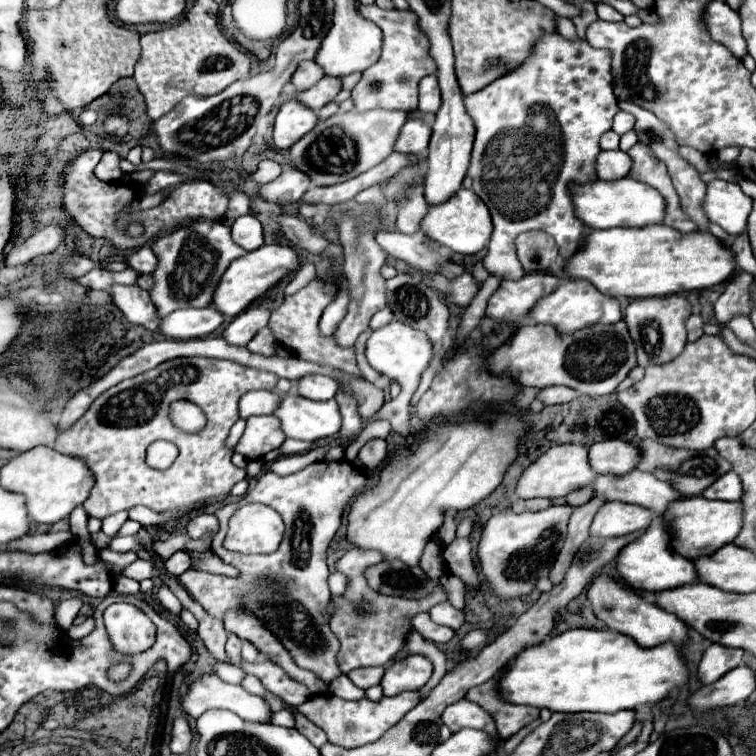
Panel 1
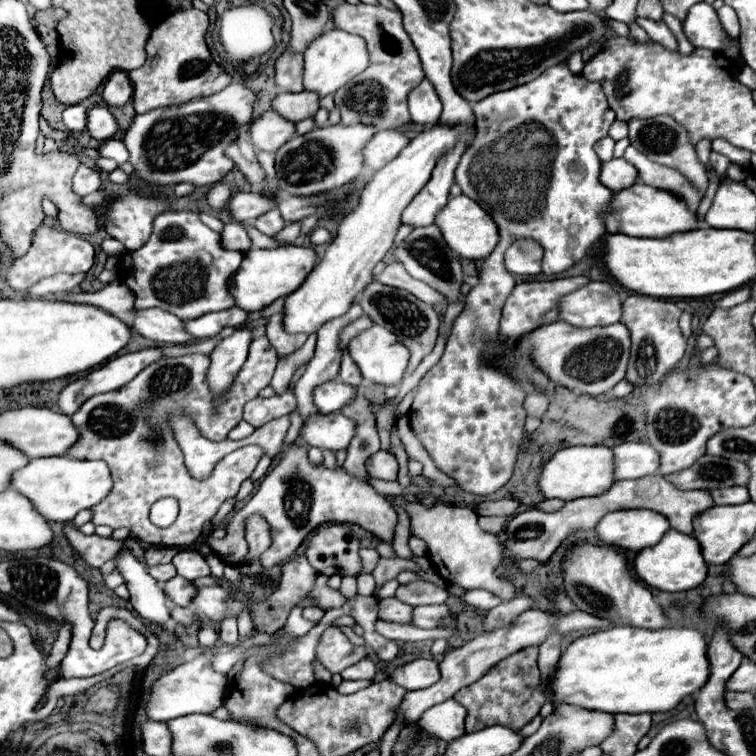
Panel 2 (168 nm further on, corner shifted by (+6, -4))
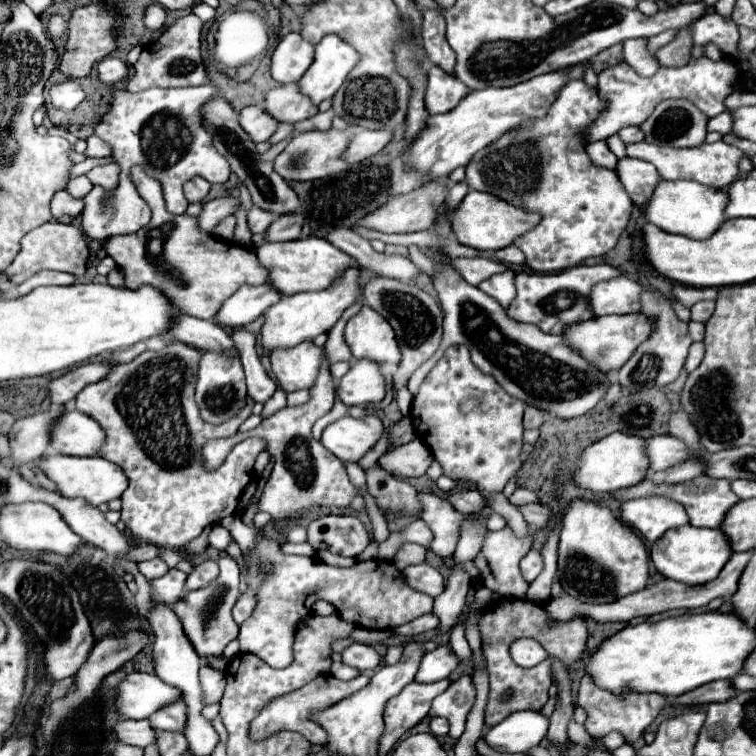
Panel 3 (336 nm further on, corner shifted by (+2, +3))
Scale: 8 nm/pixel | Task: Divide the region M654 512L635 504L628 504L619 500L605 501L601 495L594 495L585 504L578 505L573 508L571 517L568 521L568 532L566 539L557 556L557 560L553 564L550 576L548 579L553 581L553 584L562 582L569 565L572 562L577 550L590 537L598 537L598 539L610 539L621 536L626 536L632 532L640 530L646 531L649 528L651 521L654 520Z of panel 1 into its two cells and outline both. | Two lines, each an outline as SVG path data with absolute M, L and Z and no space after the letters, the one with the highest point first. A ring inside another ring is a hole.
M594 495L585 504L573 508L568 521L566 539L562 545L561 552L559 552L559 556L557 556L557 560L553 564L550 576L548 576L548 579L551 579L554 585L562 582L577 550L585 540L590 538L592 519L605 502L605 498L601 495Z
M606 501L592 519L590 537L610 539L646 531L654 517L653 511L639 505Z

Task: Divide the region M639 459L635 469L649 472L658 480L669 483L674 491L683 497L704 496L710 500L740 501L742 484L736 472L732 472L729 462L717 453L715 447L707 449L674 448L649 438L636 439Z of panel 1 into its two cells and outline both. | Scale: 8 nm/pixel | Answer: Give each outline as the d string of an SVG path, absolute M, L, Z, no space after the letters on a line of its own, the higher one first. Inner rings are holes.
M649 438L636 439L635 443L639 453L635 469L640 472L649 472L658 480L669 483L670 487L673 487L674 491L679 492L683 497L700 495L705 488L713 484L714 480L717 480L718 476L732 471L729 462L717 453L715 447L707 449L674 448Z
M727 472L717 477L713 484L705 488L700 496L710 500L740 501L742 496L742 484L736 472Z

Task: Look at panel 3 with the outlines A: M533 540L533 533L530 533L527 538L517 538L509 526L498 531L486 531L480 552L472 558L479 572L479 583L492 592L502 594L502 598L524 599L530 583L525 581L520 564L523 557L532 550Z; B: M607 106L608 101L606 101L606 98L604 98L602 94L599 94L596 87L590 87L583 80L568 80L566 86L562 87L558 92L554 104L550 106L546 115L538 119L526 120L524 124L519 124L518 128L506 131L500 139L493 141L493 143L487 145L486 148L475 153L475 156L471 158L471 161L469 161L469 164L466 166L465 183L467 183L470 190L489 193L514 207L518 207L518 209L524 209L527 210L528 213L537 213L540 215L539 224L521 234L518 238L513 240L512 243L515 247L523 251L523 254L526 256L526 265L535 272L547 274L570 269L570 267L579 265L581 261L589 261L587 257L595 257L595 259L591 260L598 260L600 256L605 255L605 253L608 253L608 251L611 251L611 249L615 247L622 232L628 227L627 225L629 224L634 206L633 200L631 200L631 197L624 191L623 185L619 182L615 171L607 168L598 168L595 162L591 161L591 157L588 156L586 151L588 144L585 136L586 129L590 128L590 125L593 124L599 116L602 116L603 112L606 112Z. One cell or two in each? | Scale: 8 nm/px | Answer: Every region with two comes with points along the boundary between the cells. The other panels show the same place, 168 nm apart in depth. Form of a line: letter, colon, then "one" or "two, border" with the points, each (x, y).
A: one
B: one

